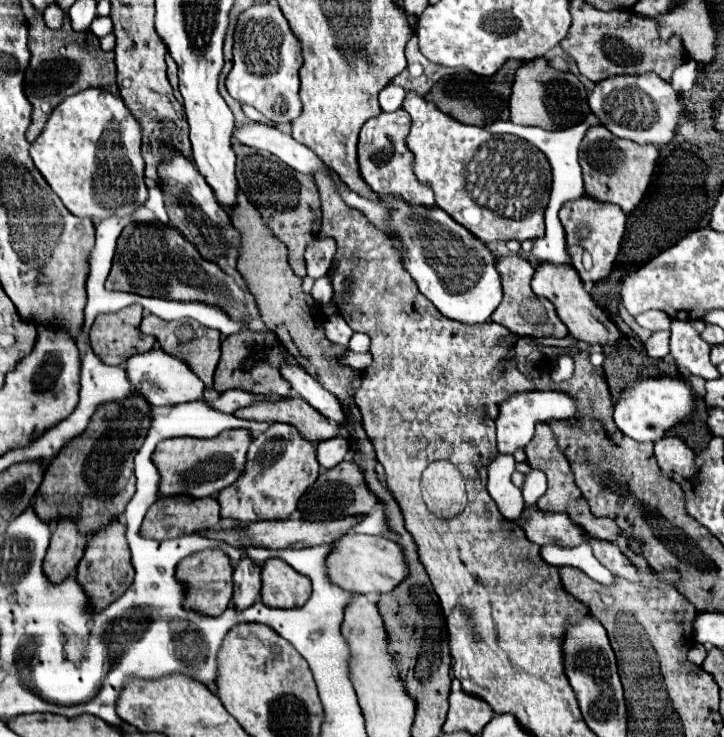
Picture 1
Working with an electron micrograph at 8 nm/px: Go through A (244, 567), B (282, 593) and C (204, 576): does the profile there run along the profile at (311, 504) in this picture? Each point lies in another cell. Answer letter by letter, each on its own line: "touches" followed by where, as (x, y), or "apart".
A: apart
B: apart
C: apart

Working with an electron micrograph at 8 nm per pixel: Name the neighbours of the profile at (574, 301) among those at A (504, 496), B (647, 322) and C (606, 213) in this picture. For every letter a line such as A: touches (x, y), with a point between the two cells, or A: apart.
A: apart
B: apart
C: touches (577, 272)

